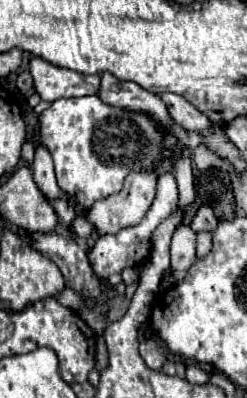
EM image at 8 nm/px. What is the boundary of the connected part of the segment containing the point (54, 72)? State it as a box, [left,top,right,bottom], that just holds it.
[29,57,99,101]

